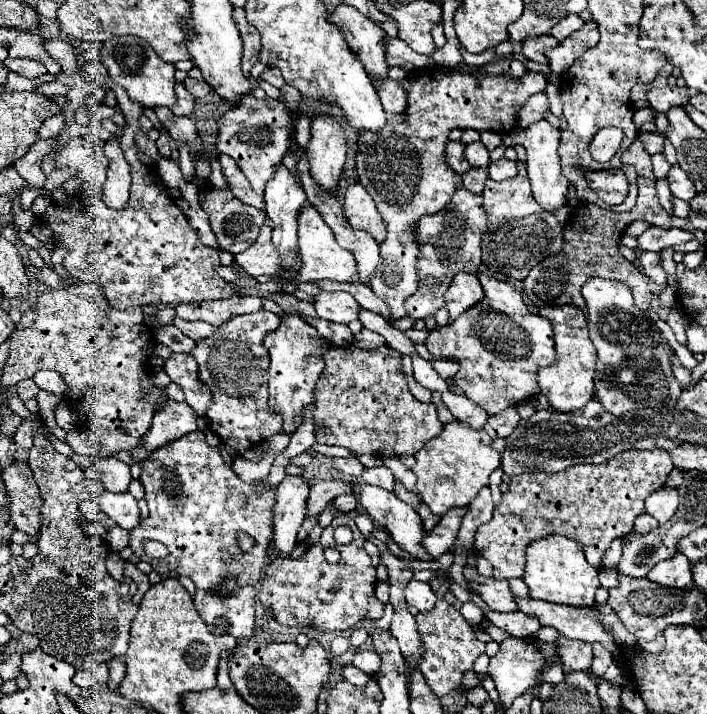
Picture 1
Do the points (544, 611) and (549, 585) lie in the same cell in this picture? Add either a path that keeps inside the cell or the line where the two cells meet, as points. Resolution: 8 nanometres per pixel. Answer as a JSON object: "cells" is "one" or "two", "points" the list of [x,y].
{"cells":"two","points":[[522,579],[531,598],[555,604],[564,604],[576,609],[593,607]]}

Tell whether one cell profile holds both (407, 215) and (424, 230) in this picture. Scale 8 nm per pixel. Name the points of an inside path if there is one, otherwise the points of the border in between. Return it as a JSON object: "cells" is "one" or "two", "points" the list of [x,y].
{"cells":"two","points":[[418,285],[417,260],[420,256],[420,248],[414,239],[414,225],[418,222],[419,218],[442,210],[459,188]]}

